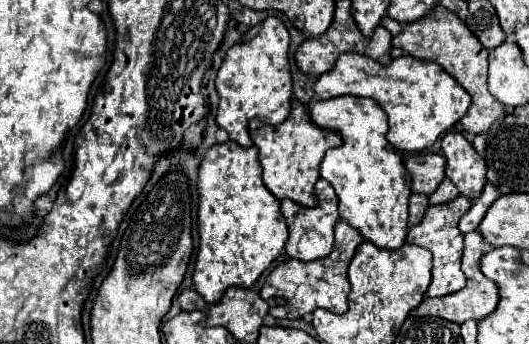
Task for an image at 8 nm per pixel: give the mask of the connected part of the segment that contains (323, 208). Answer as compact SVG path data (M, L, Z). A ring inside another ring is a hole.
M319 178L315 190L319 192L319 204L315 208L305 208L295 204L293 200L281 200L281 214L285 216L287 228L289 228L289 238L285 242L285 252L291 258L303 260L303 262L311 262L311 260L319 260L325 258L331 248L333 248L333 228L339 220L339 212L337 212L337 196L333 186Z

